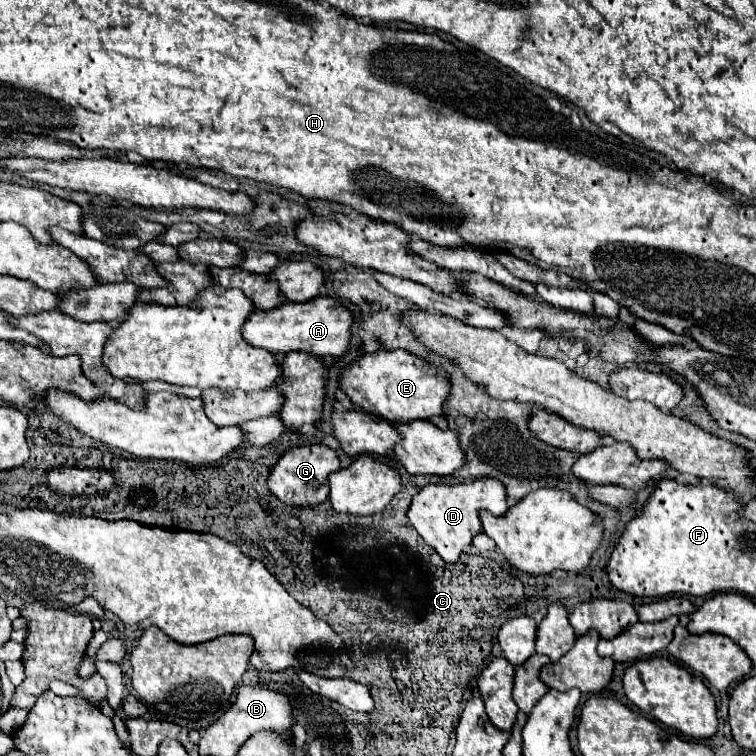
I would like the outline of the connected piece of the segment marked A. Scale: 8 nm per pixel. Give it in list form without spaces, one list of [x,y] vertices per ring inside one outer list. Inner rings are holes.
[[[316,296],[308,302],[284,302],[274,310],[254,310],[250,322],[244,326],[244,338],[258,348],[270,350],[274,354],[288,354],[288,352],[310,352],[316,356],[342,356],[350,350],[350,328],[354,324],[352,312],[334,296]]]

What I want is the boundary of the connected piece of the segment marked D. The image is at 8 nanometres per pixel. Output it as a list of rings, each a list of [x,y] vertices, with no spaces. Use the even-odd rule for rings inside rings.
[[[482,478],[476,482],[458,482],[458,484],[428,484],[424,486],[410,504],[408,518],[414,530],[430,544],[446,562],[458,562],[466,546],[472,544],[472,538],[482,532],[480,510],[486,508],[492,514],[506,514],[506,488],[500,480]]]

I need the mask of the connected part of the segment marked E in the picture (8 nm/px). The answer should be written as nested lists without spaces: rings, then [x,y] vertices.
[[[380,350],[376,354],[360,356],[340,380],[340,388],[362,410],[376,414],[390,424],[404,424],[412,420],[428,420],[444,414],[450,398],[450,376],[436,364],[408,352],[408,350]]]

